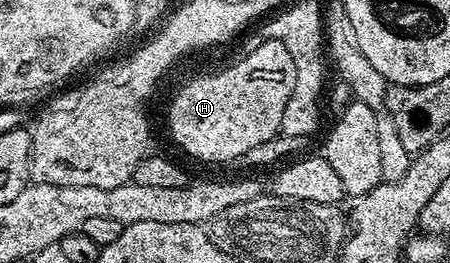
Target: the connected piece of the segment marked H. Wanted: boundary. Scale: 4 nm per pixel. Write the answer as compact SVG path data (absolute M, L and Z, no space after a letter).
M270 39L257 49L240 56L233 66L220 70L217 74L204 74L201 78L192 78L172 98L172 107L168 110L168 126L172 129L172 138L192 158L201 158L204 162L235 163L244 153L264 144L280 134L282 112L294 92L294 60L278 40Z

